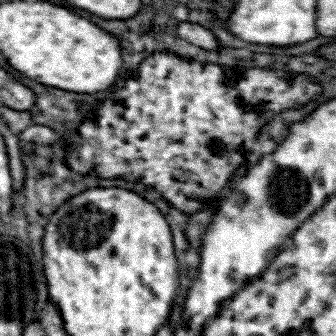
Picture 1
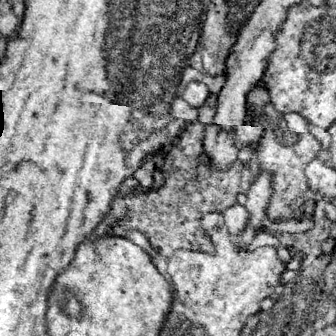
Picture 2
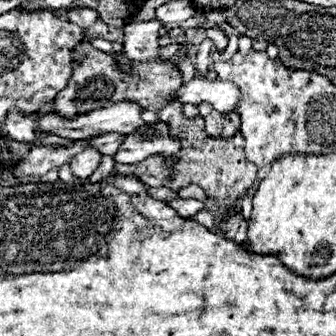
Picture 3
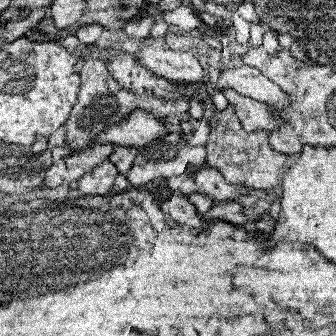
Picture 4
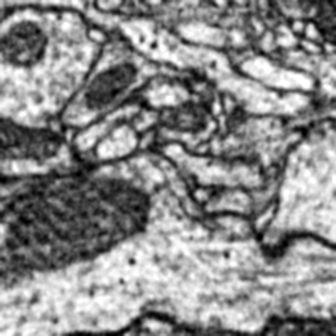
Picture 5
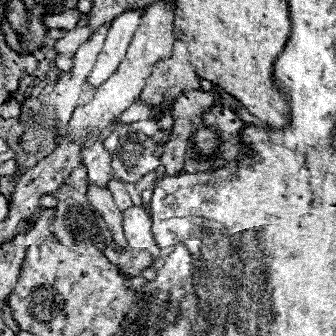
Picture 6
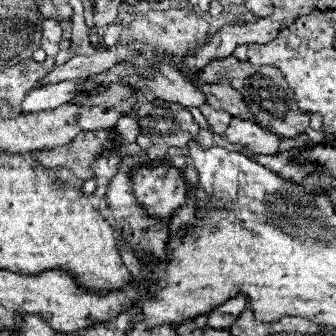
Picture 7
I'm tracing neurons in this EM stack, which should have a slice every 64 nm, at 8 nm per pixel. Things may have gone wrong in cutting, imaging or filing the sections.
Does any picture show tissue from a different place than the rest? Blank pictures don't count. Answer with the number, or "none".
1

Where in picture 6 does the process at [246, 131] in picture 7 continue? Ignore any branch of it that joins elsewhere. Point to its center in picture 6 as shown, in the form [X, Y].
[137, 224]

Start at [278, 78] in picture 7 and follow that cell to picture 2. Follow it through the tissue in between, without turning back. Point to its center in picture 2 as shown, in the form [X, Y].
[286, 149]

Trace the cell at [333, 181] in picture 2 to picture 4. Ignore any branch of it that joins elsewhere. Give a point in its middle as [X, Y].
[184, 66]

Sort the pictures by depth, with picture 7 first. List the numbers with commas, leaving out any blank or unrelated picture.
7, 6, 5, 4, 3, 2

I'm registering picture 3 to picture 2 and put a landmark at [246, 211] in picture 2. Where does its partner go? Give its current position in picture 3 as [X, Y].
[191, 101]

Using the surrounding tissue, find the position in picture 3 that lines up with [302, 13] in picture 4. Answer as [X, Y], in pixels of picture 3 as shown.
[279, 17]

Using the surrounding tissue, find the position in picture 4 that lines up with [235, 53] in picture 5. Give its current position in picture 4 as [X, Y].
[230, 62]

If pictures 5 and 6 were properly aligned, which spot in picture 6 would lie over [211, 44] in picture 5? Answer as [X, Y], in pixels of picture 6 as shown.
[67, 122]

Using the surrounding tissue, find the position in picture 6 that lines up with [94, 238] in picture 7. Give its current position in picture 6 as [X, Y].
[251, 94]

